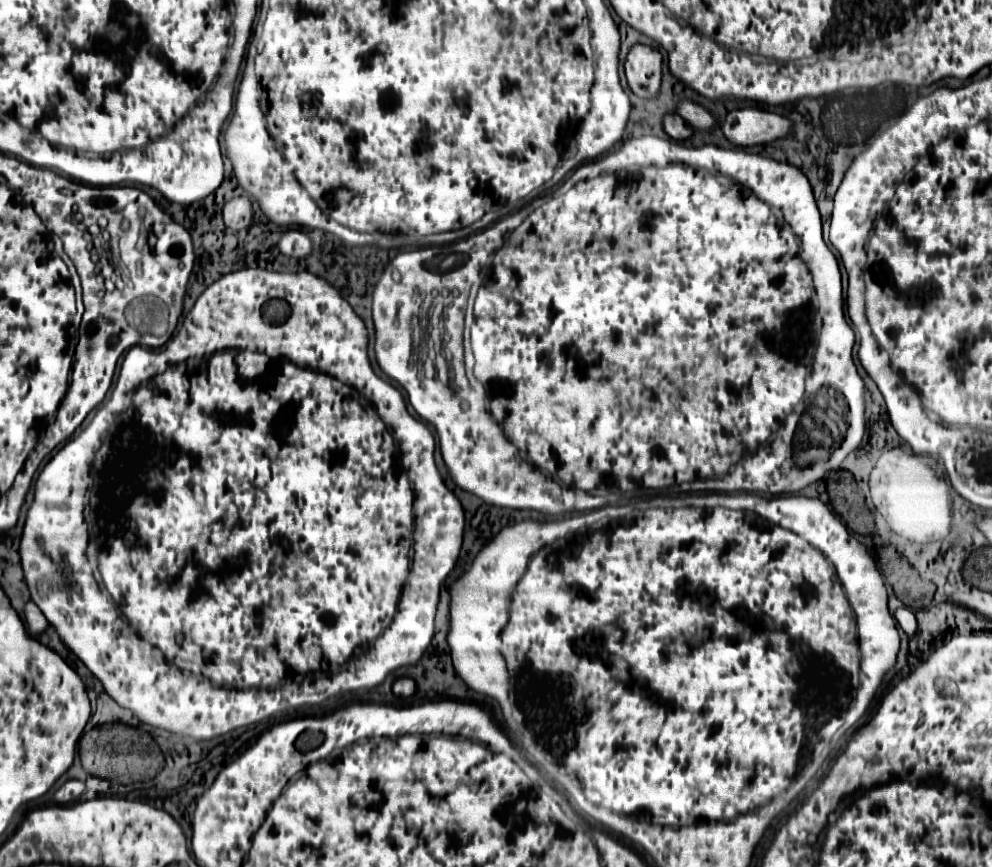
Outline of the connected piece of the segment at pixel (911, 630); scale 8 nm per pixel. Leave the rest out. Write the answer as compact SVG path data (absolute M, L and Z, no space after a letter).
M898 608L898 610L896 610L896 614L894 614L894 618L898 620L900 628L902 628L910 638L916 634L918 624L916 624L916 616L914 616L914 612L912 612L912 610L908 610L908 608Z

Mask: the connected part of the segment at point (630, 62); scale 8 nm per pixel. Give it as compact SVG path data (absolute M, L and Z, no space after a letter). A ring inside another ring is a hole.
M642 44L632 46L624 68L628 86L638 98L650 100L658 96L662 80L662 56L658 50Z

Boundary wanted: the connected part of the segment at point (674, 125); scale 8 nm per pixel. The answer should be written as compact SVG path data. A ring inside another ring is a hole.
M668 114L664 118L664 130L674 140L688 140L692 136L692 132L694 132L678 114Z

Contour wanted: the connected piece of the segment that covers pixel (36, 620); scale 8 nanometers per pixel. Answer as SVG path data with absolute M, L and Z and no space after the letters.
M28 602L28 604L26 604L26 608L24 608L24 616L26 616L26 626L28 626L30 636L42 634L42 632L48 628L48 620L46 620L46 616L40 612L40 608L38 608L34 602Z

